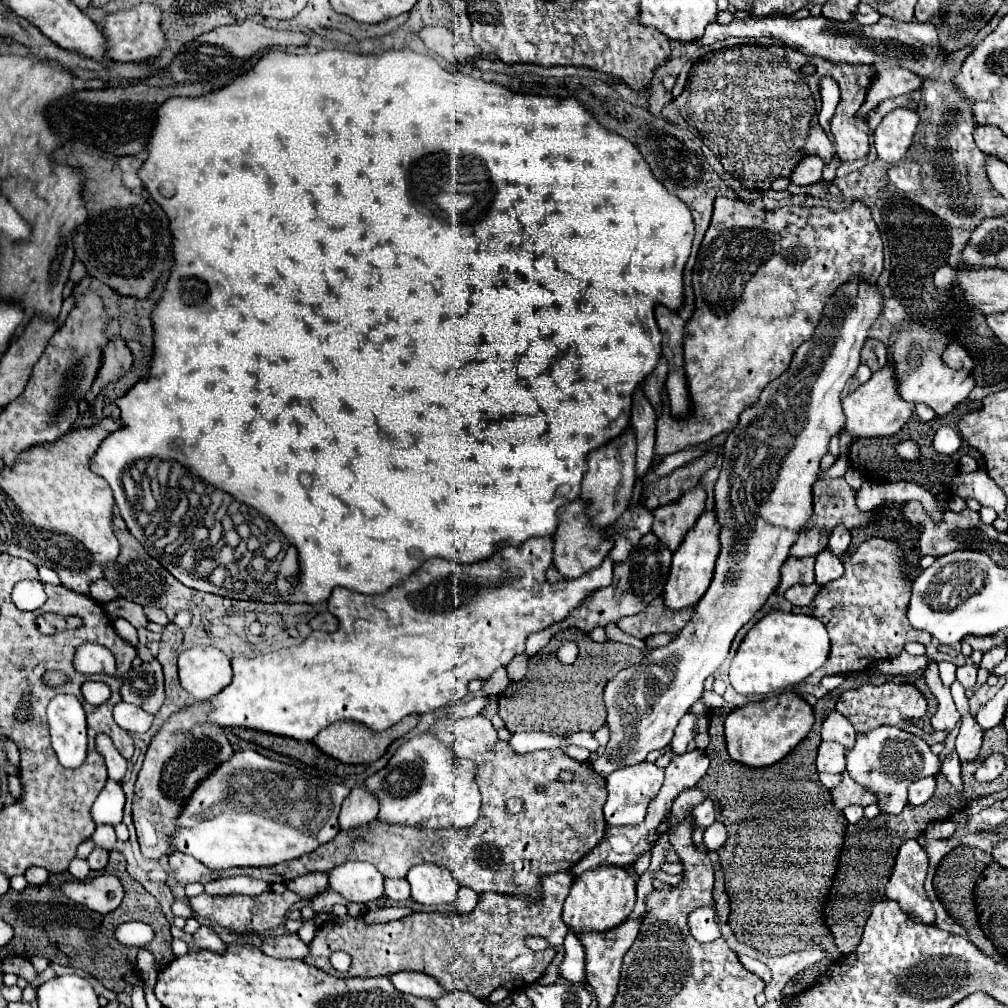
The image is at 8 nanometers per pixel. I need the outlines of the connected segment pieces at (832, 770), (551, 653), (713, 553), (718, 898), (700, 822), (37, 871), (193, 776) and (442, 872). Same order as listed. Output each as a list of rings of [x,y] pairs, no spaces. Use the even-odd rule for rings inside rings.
[[[822,742],[818,748],[818,760],[816,760],[816,768],[818,774],[842,774],[846,766],[846,756],[844,756],[844,748],[836,742]]]
[[[562,632],[554,636],[546,648],[530,658],[524,680],[508,684],[508,688],[502,692],[506,696],[500,696],[498,716],[504,720],[510,732],[540,730],[554,736],[566,736],[580,730],[596,732],[606,722],[606,706],[602,696],[606,682],[622,668],[630,668],[642,658],[644,654],[640,650],[622,642],[598,644],[588,634]],[[566,640],[576,642],[578,646],[578,658],[568,666],[558,660],[558,648]]]
[[[704,512],[696,520],[694,528],[686,534],[680,548],[674,552],[670,574],[668,574],[668,580],[664,584],[664,592],[662,592],[664,604],[670,610],[682,610],[682,608],[694,606],[700,600],[700,596],[704,596],[708,584],[712,582],[714,564],[716,564],[718,550],[720,550],[718,532],[720,532],[720,526],[716,522],[716,514],[714,512]]]
[[[709,851],[708,857],[712,860],[714,876],[716,876],[716,882],[714,882],[714,908],[716,908],[716,914],[718,914],[720,922],[726,922],[728,916],[730,916],[730,900],[728,900],[728,894],[726,894],[726,888],[724,888],[722,866],[720,866],[717,852]]]
[[[704,800],[700,806],[696,806],[692,810],[692,828],[708,828],[710,824],[714,824],[714,804],[712,800]]]
[[[28,868],[26,870],[26,880],[32,886],[42,886],[42,884],[48,882],[48,870],[44,870],[44,868]]]
[[[190,706],[172,714],[160,728],[160,732],[152,738],[148,746],[142,770],[138,772],[132,818],[138,834],[138,842],[144,858],[160,860],[162,856],[170,856],[176,852],[172,848],[172,836],[178,832],[178,816],[190,800],[196,786],[206,780],[220,764],[228,762],[234,754],[230,742],[222,728],[208,724],[204,720],[206,706]]]
[[[418,864],[408,872],[406,880],[412,888],[412,900],[422,906],[440,906],[456,900],[458,882],[444,866]]]

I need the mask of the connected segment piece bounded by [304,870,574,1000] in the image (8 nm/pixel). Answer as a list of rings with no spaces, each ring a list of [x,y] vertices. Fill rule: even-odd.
[[[554,872],[548,874],[542,880],[542,890],[544,890],[544,904],[540,904],[540,908],[530,906],[526,908],[524,900],[520,900],[518,896],[500,896],[496,892],[486,892],[480,894],[476,908],[466,914],[466,916],[456,916],[456,914],[440,914],[440,912],[414,912],[406,918],[394,920],[394,922],[386,922],[386,924],[364,924],[360,922],[360,918],[352,918],[348,922],[344,922],[342,926],[320,926],[316,928],[316,936],[310,944],[310,954],[304,958],[304,962],[318,966],[320,970],[336,976],[336,978],[354,978],[354,976],[392,976],[396,972],[424,972],[432,978],[436,978],[440,982],[442,988],[446,990],[466,990],[470,994],[474,994],[480,1000],[486,1000],[496,988],[508,988],[508,992],[516,992],[520,988],[524,988],[526,984],[530,986],[532,982],[536,982],[546,966],[552,962],[554,958],[554,950],[546,948],[542,952],[534,952],[526,946],[526,938],[528,936],[540,936],[546,942],[564,942],[568,928],[562,922],[562,904],[570,892],[570,886],[574,882],[572,872],[568,874],[564,872]],[[334,950],[344,950],[352,956],[352,966],[346,974],[334,970],[330,966],[328,956]]]

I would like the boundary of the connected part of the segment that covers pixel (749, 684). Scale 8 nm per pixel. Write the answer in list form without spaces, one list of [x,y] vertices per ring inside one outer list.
[[[772,610],[758,620],[742,640],[730,664],[730,684],[738,694],[770,694],[790,690],[818,670],[830,654],[830,640],[824,624],[806,614]]]

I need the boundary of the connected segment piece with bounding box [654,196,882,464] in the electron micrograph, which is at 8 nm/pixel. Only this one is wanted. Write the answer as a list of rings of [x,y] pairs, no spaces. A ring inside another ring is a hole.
[[[718,196],[714,200],[714,216],[712,216],[712,222],[710,222],[710,228],[702,240],[702,246],[698,250],[698,258],[696,258],[696,266],[694,266],[694,276],[692,276],[692,284],[694,284],[694,294],[696,294],[696,310],[694,310],[694,316],[692,320],[686,324],[686,332],[684,332],[684,370],[686,370],[686,376],[688,376],[688,388],[690,388],[690,398],[694,402],[694,412],[692,416],[682,418],[682,420],[676,420],[668,414],[668,402],[666,402],[666,396],[664,396],[664,414],[658,418],[658,428],[656,428],[656,458],[654,458],[654,464],[658,464],[666,454],[674,454],[674,452],[680,452],[682,448],[686,448],[688,444],[700,444],[700,442],[706,442],[710,440],[712,436],[720,434],[720,432],[726,432],[726,430],[732,430],[736,424],[738,424],[738,416],[740,412],[746,408],[746,406],[752,406],[756,404],[760,392],[764,390],[764,386],[768,382],[772,382],[774,378],[778,378],[782,372],[788,370],[790,366],[790,360],[796,352],[796,348],[808,340],[818,324],[818,318],[820,318],[820,312],[826,304],[826,300],[836,292],[836,288],[846,282],[850,276],[860,276],[864,280],[878,280],[882,272],[882,240],[880,240],[880,232],[876,228],[876,222],[872,218],[872,212],[870,208],[856,200],[852,202],[850,208],[846,210],[830,210],[830,208],[816,208],[816,206],[782,206],[782,208],[776,208],[776,210],[762,210],[758,206],[754,206],[752,202],[748,200],[732,200],[732,198],[724,198],[724,196]],[[796,248],[804,248],[806,250],[806,258],[796,258],[794,256],[794,250]]]

